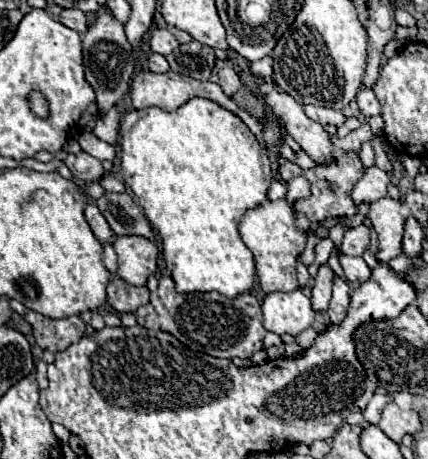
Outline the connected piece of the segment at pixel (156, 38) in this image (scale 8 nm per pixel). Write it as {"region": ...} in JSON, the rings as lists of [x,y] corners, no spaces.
{"region":[[[156,28],[156,30],[152,30],[152,34],[150,34],[150,48],[152,48],[152,52],[158,52],[158,54],[166,56],[166,54],[170,54],[174,48],[178,48],[178,42],[176,42],[176,38],[174,38],[168,30]]]}

